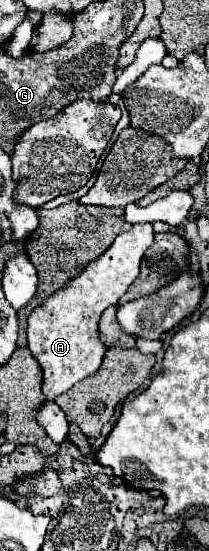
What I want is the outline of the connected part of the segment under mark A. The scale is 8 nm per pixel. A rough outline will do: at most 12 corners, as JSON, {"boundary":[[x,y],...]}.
{"boundary":[[150,223],[120,233],[28,315],[54,401],[104,357],[100,315],[138,277]]}

